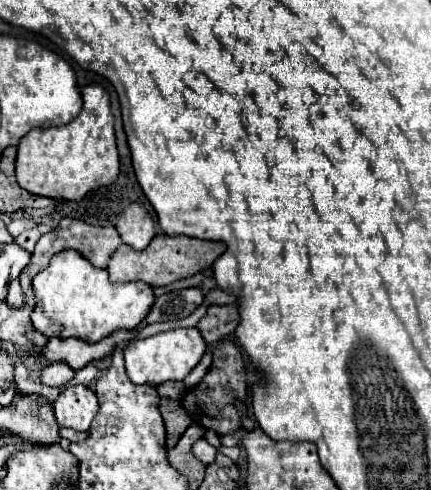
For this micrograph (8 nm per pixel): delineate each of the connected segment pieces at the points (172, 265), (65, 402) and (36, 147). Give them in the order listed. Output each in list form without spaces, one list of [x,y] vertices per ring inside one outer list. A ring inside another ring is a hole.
[[[158,234],[148,248],[144,250],[134,250],[128,244],[122,244],[118,248],[118,252],[114,252],[114,256],[110,258],[108,264],[108,274],[114,282],[132,282],[132,280],[142,280],[150,286],[166,286],[172,284],[180,278],[188,278],[194,276],[202,270],[212,268],[214,260],[220,258],[226,250],[224,242],[206,242],[206,240],[198,240],[198,238],[190,238],[190,236],[166,236],[166,234]]]
[[[82,384],[68,386],[56,398],[54,412],[60,426],[74,430],[88,430],[98,412],[96,394]]]
[[[88,84],[82,86],[82,98],[84,106],[72,122],[54,128],[34,128],[20,140],[16,176],[24,190],[56,200],[82,200],[90,190],[108,186],[118,178],[120,156],[108,94],[102,86]]]

